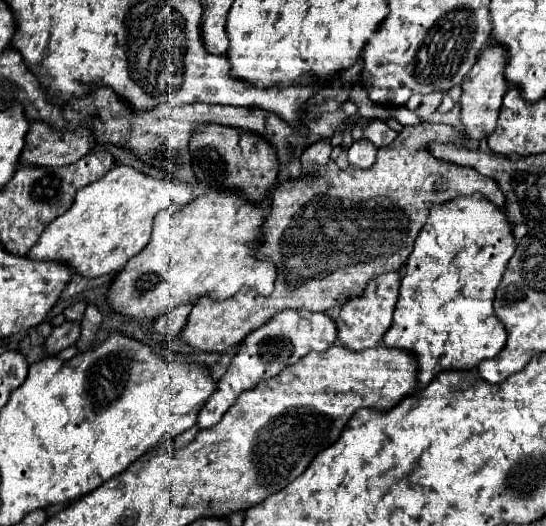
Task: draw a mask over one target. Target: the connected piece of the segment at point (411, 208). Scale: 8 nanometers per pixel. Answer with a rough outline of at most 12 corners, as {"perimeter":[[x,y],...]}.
{"perimeter":[[404,127],[370,169],[276,187],[270,297],[199,298],[182,331],[228,351],[284,309],[328,311],[400,269],[428,209],[492,177]]}

